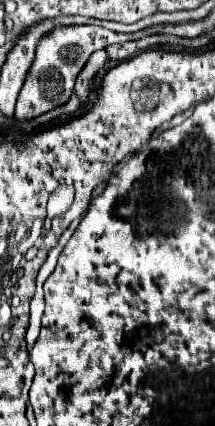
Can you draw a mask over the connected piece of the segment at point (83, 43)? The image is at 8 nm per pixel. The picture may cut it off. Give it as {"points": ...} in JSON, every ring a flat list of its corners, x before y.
{"points":[[70,25,70,27,52,29,36,45,32,67,24,79,24,85,22,85,18,101,16,101,16,117,30,119,30,117,38,117,46,111,52,111,52,109,64,105,70,99,70,93,74,89,74,81,76,81,80,69,86,65,88,57,96,49,104,49,112,43,122,43,122,41,140,39,140,37,142,37,142,31,114,33,114,31,108,31,98,25]]}

